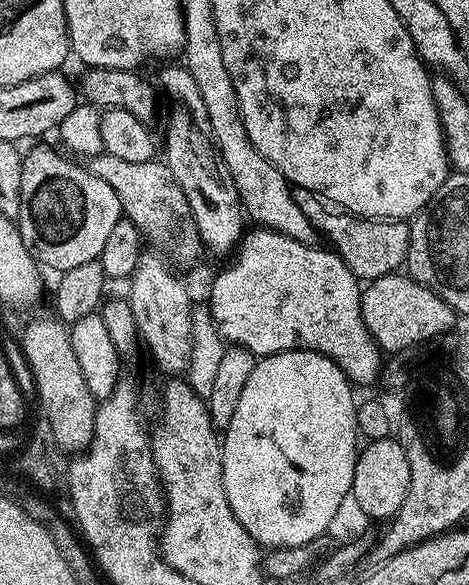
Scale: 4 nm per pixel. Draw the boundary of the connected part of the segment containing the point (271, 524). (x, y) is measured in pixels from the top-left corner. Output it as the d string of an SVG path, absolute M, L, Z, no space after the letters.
M286 350L280 354L268 354L256 361L249 380L245 383L245 389L241 391L241 400L233 412L233 420L229 420L227 429L221 438L223 448L223 479L225 480L225 496L229 500L229 508L233 508L233 516L241 520L245 532L253 536L263 548L278 548L280 546L296 546L297 544L309 544L322 539L323 533L331 526L331 521L339 514L343 501L348 501L351 485L353 484L353 472L355 471L355 459L361 446L357 416L357 398L351 395L352 383L345 376L345 372L337 363L326 354L319 354L316 350Z

